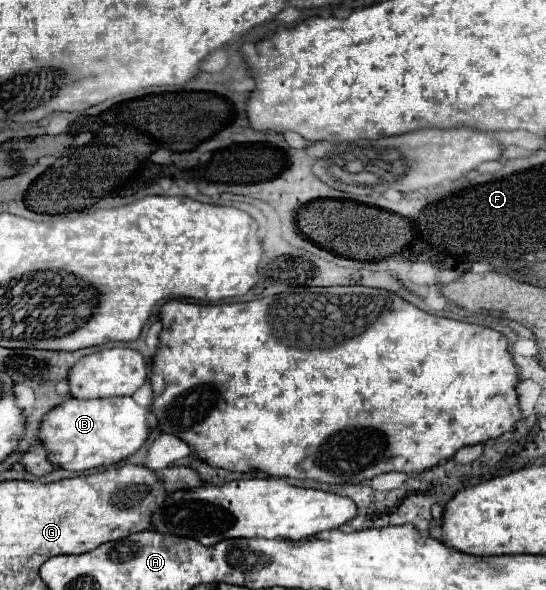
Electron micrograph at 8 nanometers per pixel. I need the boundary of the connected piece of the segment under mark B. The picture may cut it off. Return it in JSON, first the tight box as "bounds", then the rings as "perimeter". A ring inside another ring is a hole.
{"bounds":[39,395,147,471],"perimeter":[[[129,395],[109,399],[67,399],[51,409],[39,429],[39,441],[51,465],[67,471],[87,471],[117,465],[133,455],[147,439],[147,407],[139,407]]]}

